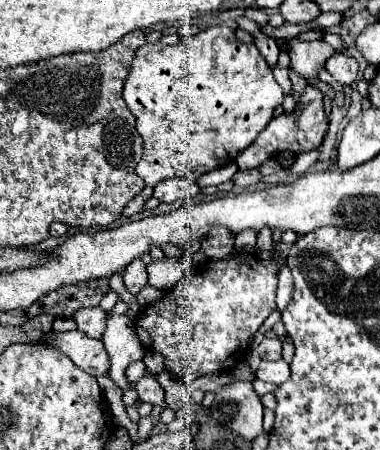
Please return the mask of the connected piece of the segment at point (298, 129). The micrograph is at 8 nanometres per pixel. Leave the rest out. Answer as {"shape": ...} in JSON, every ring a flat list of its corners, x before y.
{"shape":[[306,85,296,109,292,113,280,113,280,115,272,117,272,121,258,135,258,139,252,145,248,145,248,149,244,149,244,153,240,153,240,157,236,157,236,163,240,169,254,169,260,163,264,163,266,159,274,157,276,153,284,153,284,151,304,153,304,151,318,149,324,141,326,131,328,131,328,119,326,119,326,111,324,111,322,91,316,85]]}

